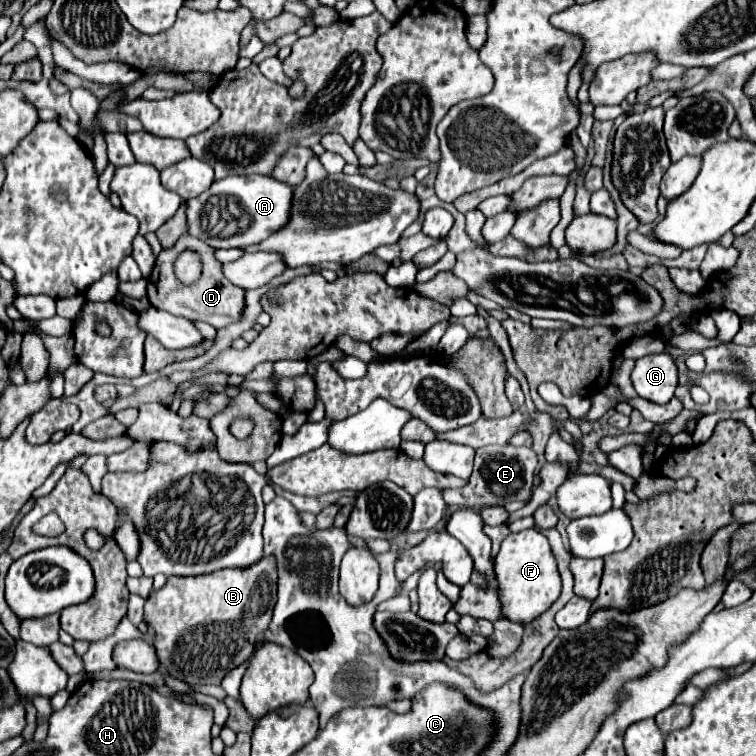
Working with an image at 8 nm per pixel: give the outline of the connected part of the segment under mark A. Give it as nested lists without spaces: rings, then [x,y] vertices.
[[[226,176],[212,182],[204,194],[186,200],[188,234],[204,240],[212,248],[240,248],[256,244],[288,222],[290,200],[292,186],[276,182],[270,176]]]

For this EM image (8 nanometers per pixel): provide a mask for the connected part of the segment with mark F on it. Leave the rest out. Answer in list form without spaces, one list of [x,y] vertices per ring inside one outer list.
[[[536,528],[510,534],[494,560],[494,576],[498,584],[498,598],[502,606],[502,616],[516,624],[534,622],[544,610],[548,610],[560,596],[562,584],[556,570],[556,560],[550,552],[548,538]]]

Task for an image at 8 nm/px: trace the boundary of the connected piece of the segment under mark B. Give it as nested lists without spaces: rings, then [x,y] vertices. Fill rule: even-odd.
[[[272,556],[262,558],[260,564],[256,562],[256,566],[250,566],[248,570],[226,568],[200,578],[168,578],[144,604],[144,622],[156,634],[152,646],[166,672],[186,684],[218,686],[230,670],[244,664],[272,620],[276,578]],[[210,630],[214,634],[230,636],[210,636]]]

